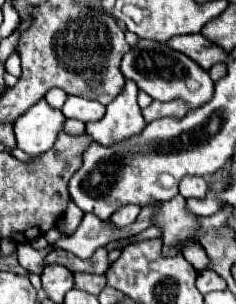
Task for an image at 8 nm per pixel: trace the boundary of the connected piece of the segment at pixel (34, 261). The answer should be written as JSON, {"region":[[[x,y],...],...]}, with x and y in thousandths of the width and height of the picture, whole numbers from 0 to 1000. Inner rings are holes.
{"region":[[[93,799],[93,806],[76,806],[76,819],[68,819],[76,865],[85,865],[119,898],[169,905],[178,885],[195,878],[195,872],[186,872],[186,852],[195,852],[195,832],[212,832],[212,819],[229,819],[229,806],[203,806],[195,819],[153,826],[153,819],[127,813],[127,799]]]}

